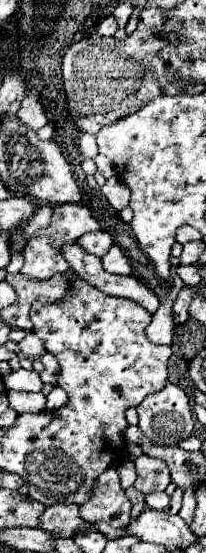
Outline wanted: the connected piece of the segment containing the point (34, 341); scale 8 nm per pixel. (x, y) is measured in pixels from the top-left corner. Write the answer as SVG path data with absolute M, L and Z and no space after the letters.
M28 332L18 346L20 346L20 350L22 350L22 354L24 354L26 358L36 358L36 356L46 354L44 342L36 336L36 332Z

